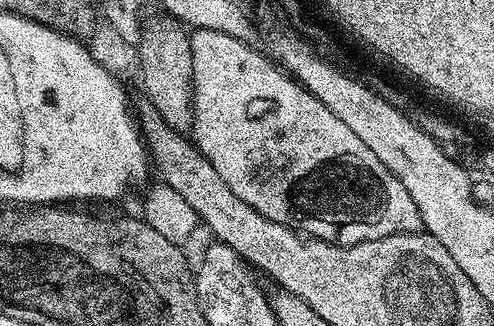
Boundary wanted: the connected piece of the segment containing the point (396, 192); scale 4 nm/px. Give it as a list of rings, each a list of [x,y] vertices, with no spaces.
[[[195,29],[189,33],[189,42],[191,43],[191,63],[193,64],[191,141],[196,149],[209,160],[211,167],[215,167],[215,171],[219,171],[219,179],[223,179],[223,183],[227,183],[227,187],[231,187],[231,191],[235,191],[235,195],[239,195],[239,199],[243,199],[243,203],[255,207],[255,211],[259,211],[259,215],[263,215],[267,219],[275,219],[275,223],[283,223],[302,235],[316,237],[318,241],[329,241],[333,245],[354,245],[371,239],[383,239],[387,235],[396,233],[422,232],[419,207],[415,207],[415,199],[411,199],[411,195],[407,195],[407,187],[403,187],[403,183],[399,183],[399,179],[395,175],[391,175],[391,171],[387,171],[387,167],[383,167],[383,163],[379,163],[379,158],[361,142],[359,135],[355,135],[355,131],[351,131],[351,127],[347,127],[347,123],[343,123],[343,119],[331,115],[331,111],[327,111],[327,107],[323,107],[323,103],[319,103],[319,99],[315,99],[302,85],[294,81],[284,69],[276,67],[274,62],[268,56],[265,58],[259,50],[252,49],[249,41],[240,41],[231,35],[223,35],[223,31]]]

